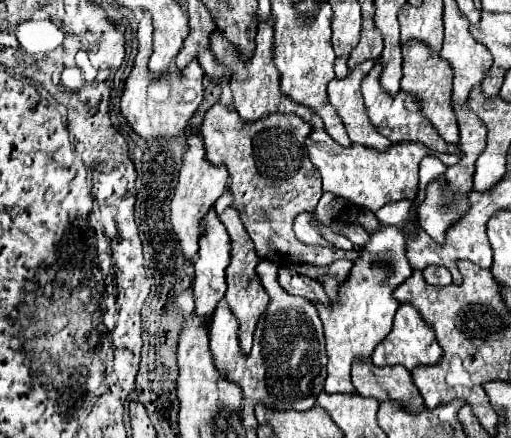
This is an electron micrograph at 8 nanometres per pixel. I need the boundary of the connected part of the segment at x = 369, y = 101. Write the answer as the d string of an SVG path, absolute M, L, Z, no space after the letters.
M375 66L363 78L363 82L361 82L361 94L363 94L365 108L367 108L367 116L369 116L371 124L375 126L375 130L379 134L387 136L392 143L417 141L425 144L429 150L461 156L461 150L457 146L451 146L443 138L439 138L437 130L423 116L419 116L419 106L415 106L415 98L407 98L407 94L403 94L403 92L399 92L395 98L391 98L389 94L383 94L383 90L379 90L377 76L379 76L379 66Z

